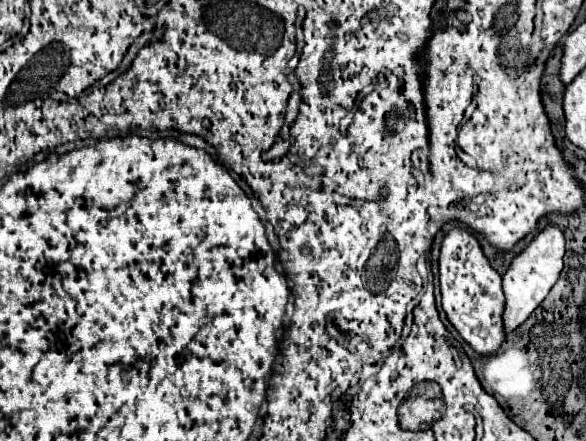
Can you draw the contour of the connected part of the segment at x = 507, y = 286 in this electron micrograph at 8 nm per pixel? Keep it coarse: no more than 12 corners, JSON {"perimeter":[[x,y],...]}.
{"perimeter":[[548,225],[504,275],[514,331],[558,281],[564,235]]}

